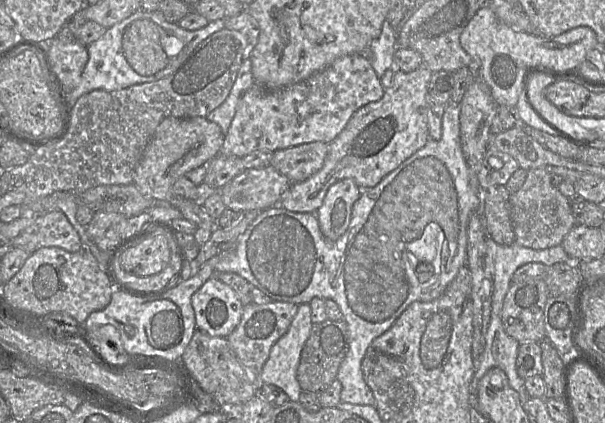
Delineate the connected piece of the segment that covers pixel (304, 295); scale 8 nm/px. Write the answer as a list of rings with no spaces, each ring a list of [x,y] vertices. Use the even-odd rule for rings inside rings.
[[[449,103],[445,107],[442,117],[442,135],[440,140],[434,141],[429,139],[424,147],[401,163],[395,170],[385,176],[376,186],[370,189],[362,189],[360,197],[352,206],[349,226],[345,233],[342,234],[337,240],[329,240],[322,234],[316,214],[292,212],[280,206],[273,206],[259,212],[258,216],[250,224],[244,234],[239,237],[232,250],[223,251],[224,255],[221,256],[219,262],[217,263],[215,271],[216,273],[235,273],[243,277],[253,286],[257,287],[269,296],[273,301],[289,302],[299,305],[303,303],[310,303],[314,297],[319,297],[324,300],[331,299],[336,302],[340,307],[349,331],[349,350],[339,366],[336,377],[342,385],[340,395],[341,402],[375,406],[375,397],[365,382],[362,372],[362,360],[365,356],[367,348],[375,338],[382,335],[393,325],[396,319],[412,302],[433,301],[444,293],[450,283],[455,279],[460,268],[466,265],[468,222],[472,214],[481,211],[481,206],[482,192],[480,191],[479,186],[478,188],[473,188],[471,186],[468,166],[462,151],[460,140],[460,104]],[[420,263],[432,263],[435,268],[431,278],[425,283],[420,283],[417,279],[416,268]]]

